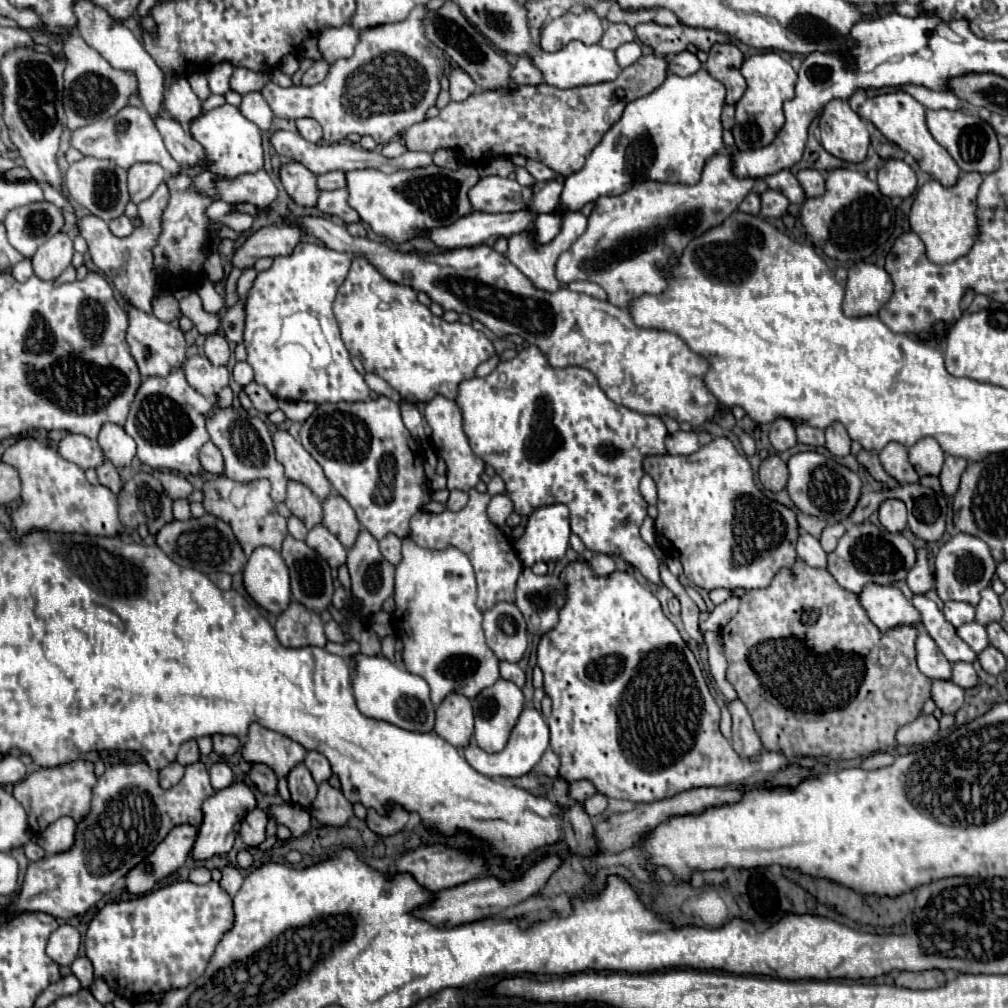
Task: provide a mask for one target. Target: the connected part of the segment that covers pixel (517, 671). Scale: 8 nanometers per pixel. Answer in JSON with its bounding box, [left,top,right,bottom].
[500,662,526,688]

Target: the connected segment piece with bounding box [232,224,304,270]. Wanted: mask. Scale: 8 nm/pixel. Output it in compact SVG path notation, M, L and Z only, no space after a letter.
M274 224L254 232L244 246L240 246L232 258L232 264L240 270L254 266L258 258L290 256L296 244L302 240L304 230L298 224Z

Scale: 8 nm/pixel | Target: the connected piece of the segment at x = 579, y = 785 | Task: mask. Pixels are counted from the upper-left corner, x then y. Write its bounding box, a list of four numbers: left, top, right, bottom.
[568,780,596,804]

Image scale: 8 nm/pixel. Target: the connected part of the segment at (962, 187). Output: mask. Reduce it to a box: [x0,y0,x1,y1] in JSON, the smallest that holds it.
[910,172,982,264]

